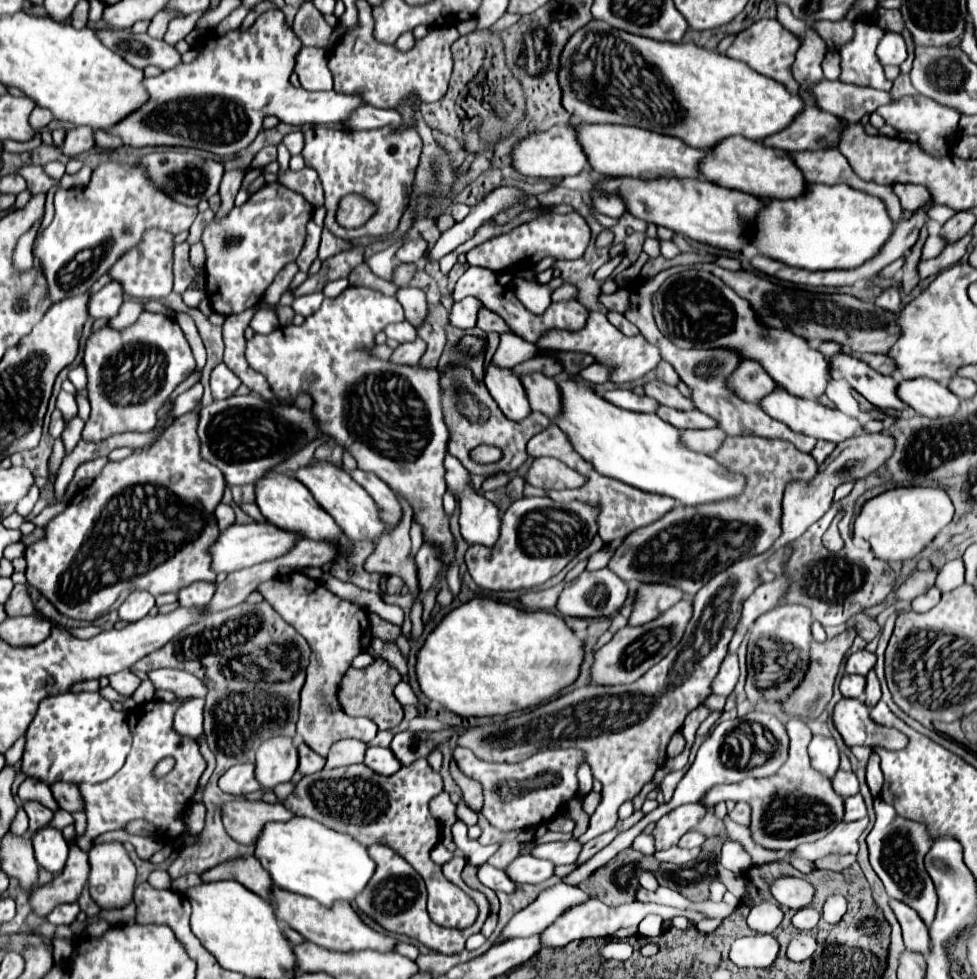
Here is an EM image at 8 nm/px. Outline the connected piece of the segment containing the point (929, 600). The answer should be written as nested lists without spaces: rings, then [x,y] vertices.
[[[933,586],[929,592],[925,592],[923,596],[913,600],[913,610],[915,612],[927,612],[927,610],[931,610],[939,602],[939,598],[941,598],[941,592]]]

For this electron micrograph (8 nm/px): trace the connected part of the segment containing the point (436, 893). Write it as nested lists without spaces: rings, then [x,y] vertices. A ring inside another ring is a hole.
[[[415,760],[409,766],[401,766],[393,776],[379,776],[365,764],[345,768],[323,768],[315,774],[303,776],[293,794],[283,800],[297,816],[307,816],[323,826],[351,834],[363,846],[385,844],[403,856],[425,880],[429,892],[429,916],[447,928],[467,928],[475,922],[479,908],[475,900],[459,886],[449,882],[439,864],[431,860],[431,850],[441,840],[441,824],[429,812],[429,802],[443,792],[443,782],[437,772],[431,770],[427,760]]]

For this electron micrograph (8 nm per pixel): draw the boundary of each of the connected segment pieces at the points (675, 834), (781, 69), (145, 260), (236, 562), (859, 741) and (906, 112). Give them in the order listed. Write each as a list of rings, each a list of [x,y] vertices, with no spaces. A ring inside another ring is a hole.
[[[683,804],[679,808],[673,808],[671,814],[665,814],[657,826],[655,826],[655,846],[657,850],[671,848],[679,842],[683,832],[689,832],[705,818],[705,806],[701,804]]]
[[[759,20],[735,36],[735,42],[727,50],[727,56],[745,62],[755,72],[781,82],[787,90],[793,90],[793,94],[797,94],[799,84],[791,76],[791,64],[795,60],[795,52],[799,50],[799,44],[801,40],[789,30],[785,30],[777,20]]]
[[[149,230],[147,238],[143,238],[143,242],[135,250],[127,252],[119,262],[115,262],[109,274],[113,280],[121,282],[127,296],[141,300],[159,300],[171,294],[173,288],[171,264],[173,264],[173,236],[163,230]]]
[[[257,522],[233,524],[233,526],[221,530],[219,538],[207,550],[207,554],[211,556],[211,570],[215,574],[219,574],[219,572],[229,574],[239,568],[249,568],[253,564],[277,558],[279,554],[285,554],[285,550],[295,546],[295,542],[299,542],[299,538],[295,538],[295,534],[283,534],[283,530],[279,530],[277,526],[271,526],[269,522],[265,522],[265,524],[257,524]]]
[[[839,700],[833,712],[833,722],[847,746],[879,746],[885,750],[901,750],[907,746],[907,736],[903,736],[903,732],[877,724],[871,718],[871,708],[859,700]]]
[[[905,96],[901,100],[895,100],[889,106],[877,108],[875,112],[879,116],[883,116],[885,122],[891,124],[893,128],[897,128],[897,130],[903,128],[907,132],[915,132],[919,136],[919,146],[923,146],[929,154],[935,154],[935,156],[949,154],[951,146],[953,146],[953,142],[957,140],[957,134],[959,134],[957,122],[959,122],[961,114],[955,108],[943,106],[939,102],[933,102],[927,96]]]

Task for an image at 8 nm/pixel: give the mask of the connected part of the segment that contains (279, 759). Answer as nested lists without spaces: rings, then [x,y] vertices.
[[[271,736],[257,748],[255,778],[263,788],[289,782],[297,770],[297,744],[287,736]]]

